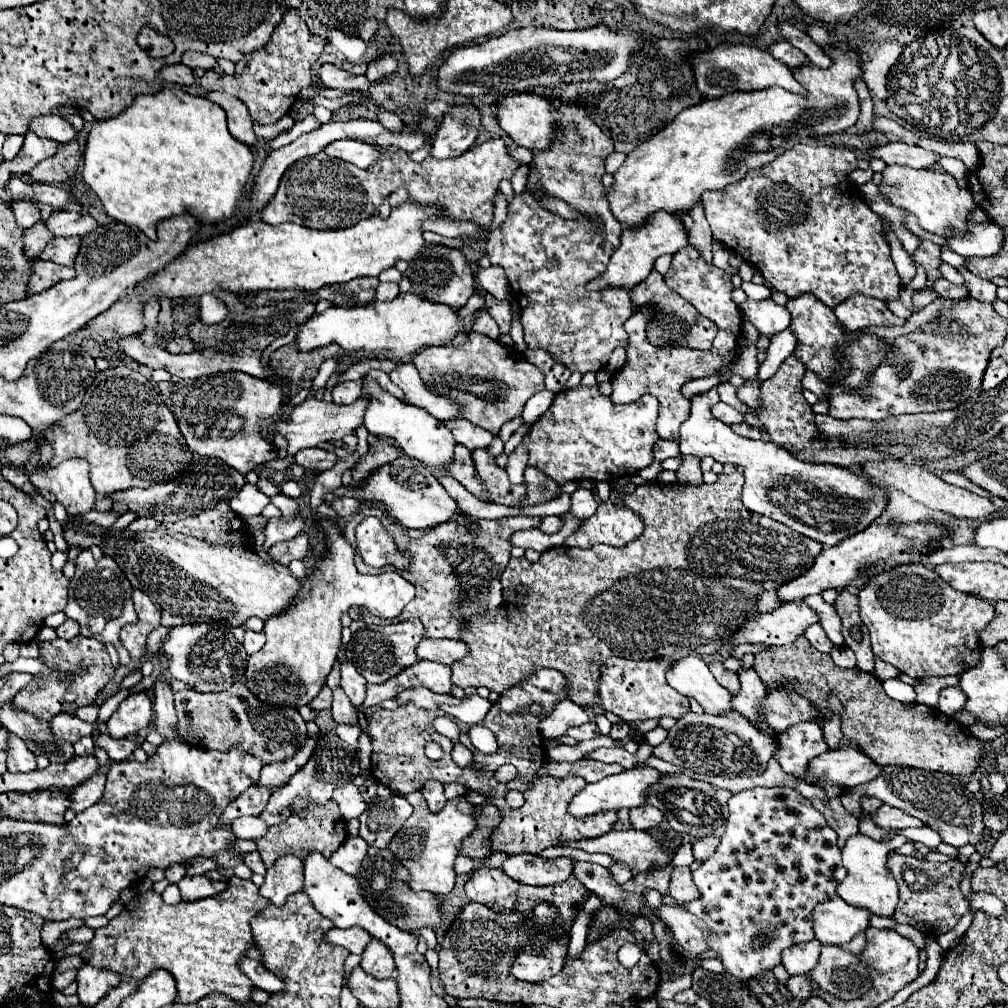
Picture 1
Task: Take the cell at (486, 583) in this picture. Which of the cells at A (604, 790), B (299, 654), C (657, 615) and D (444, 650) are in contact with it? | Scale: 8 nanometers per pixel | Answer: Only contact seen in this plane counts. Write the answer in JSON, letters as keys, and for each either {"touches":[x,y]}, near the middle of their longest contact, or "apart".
{"A":"apart","B":{"touches":[381,573]},"C":{"touches":[479,617]},"D":{"touches":[441,637]}}

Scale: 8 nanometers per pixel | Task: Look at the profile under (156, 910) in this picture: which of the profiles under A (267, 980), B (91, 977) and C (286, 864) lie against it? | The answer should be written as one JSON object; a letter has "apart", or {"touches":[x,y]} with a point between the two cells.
{"A":{"touches":[245,973]},"B":{"touches":[104,968]},"C":{"touches":[264,896]}}

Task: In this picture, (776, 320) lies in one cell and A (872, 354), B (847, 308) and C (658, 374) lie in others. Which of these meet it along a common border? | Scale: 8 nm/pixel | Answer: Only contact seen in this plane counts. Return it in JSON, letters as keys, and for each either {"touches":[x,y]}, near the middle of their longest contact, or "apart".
{"A":{"touches":[789,314]},"B":"apart","C":{"touches":[741,312]}}

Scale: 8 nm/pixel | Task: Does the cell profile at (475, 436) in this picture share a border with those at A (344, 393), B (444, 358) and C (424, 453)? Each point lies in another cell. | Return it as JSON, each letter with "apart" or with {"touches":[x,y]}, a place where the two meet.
{"A":"apart","B":{"touches":[478,426]},"C":{"touches":[450,433]}}

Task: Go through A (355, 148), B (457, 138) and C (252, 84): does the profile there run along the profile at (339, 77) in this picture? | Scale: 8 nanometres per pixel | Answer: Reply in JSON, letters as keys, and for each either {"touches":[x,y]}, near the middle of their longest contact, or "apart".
{"A":"apart","B":"apart","C":{"touches":[313,71]}}

